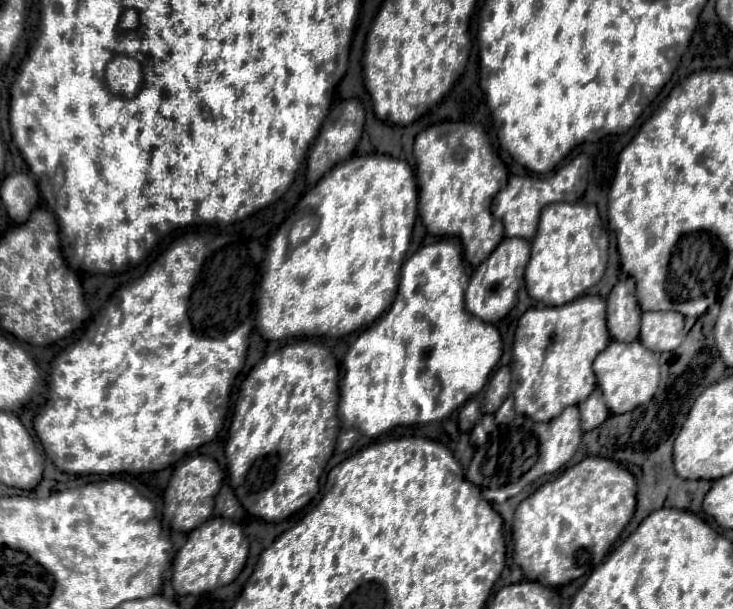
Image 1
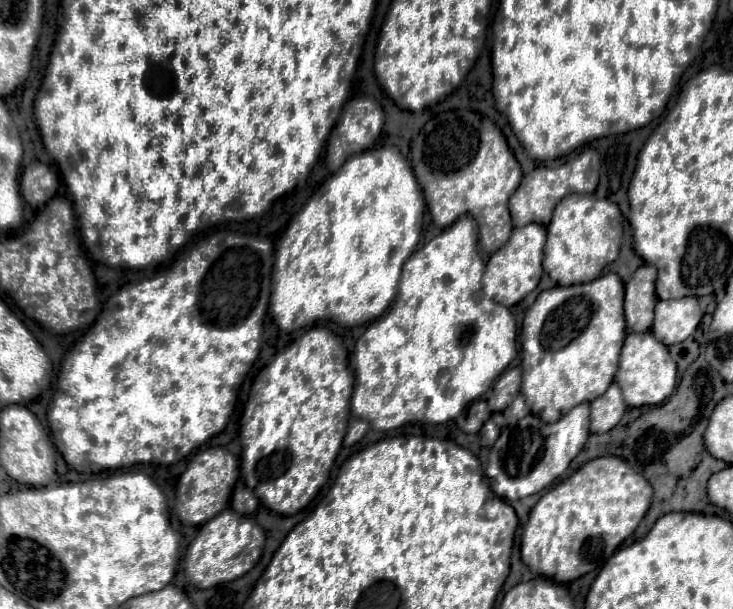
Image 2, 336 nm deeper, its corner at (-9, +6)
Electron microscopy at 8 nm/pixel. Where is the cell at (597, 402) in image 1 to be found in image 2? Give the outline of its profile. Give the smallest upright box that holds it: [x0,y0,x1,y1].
[591,382,627,432]

